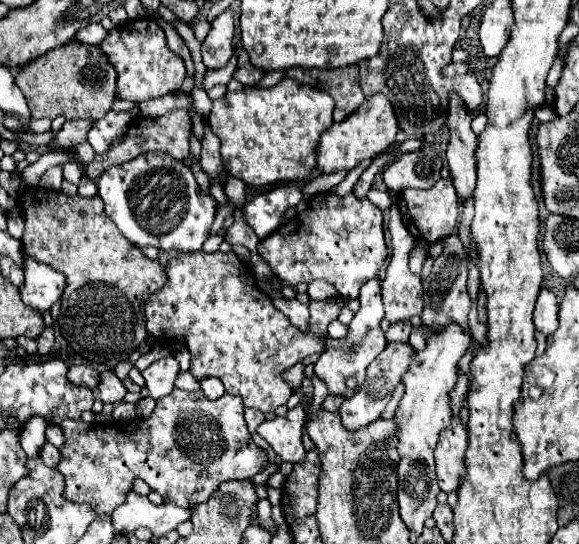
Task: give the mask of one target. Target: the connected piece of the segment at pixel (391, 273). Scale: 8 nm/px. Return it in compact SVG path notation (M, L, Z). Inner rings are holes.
M391 207L391 219L389 219L389 231L391 231L391 261L389 261L389 267L385 271L385 279L381 281L381 287L383 287L383 305L385 305L385 317L391 321L391 323L397 323L397 321L405 321L405 319L411 319L413 315L421 315L421 307L423 307L423 289L421 289L421 279L417 275L413 275L407 267L407 261L409 261L409 251L415 243L413 235L407 231L407 227L403 225L401 221L401 215L399 215L399 209L397 207Z

